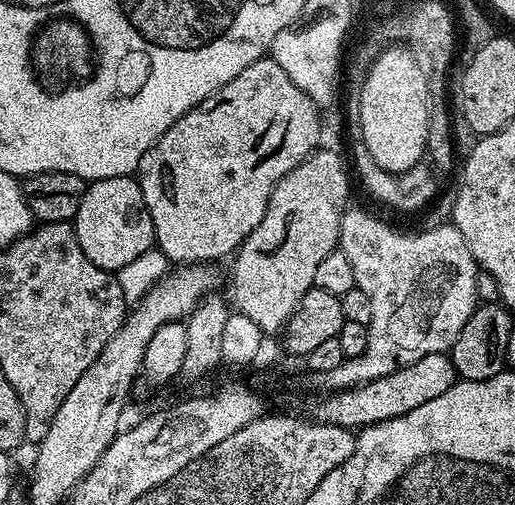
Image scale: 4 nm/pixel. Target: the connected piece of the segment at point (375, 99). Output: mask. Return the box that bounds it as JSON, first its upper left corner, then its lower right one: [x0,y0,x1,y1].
[360,47,429,172]

